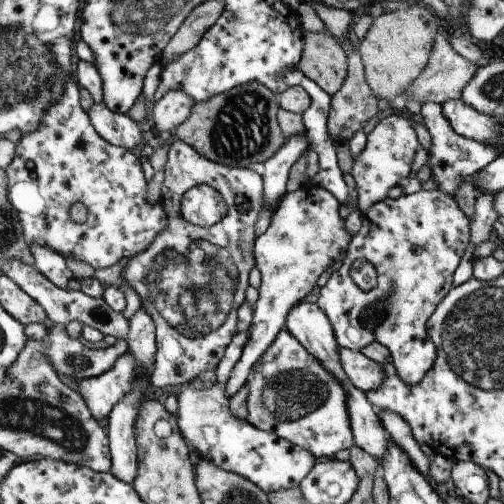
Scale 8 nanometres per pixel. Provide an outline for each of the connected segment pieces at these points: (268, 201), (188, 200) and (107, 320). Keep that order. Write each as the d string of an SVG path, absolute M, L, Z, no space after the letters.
M296 134L296 136L288 138L284 146L259 168L263 182L264 204L262 204L262 212L258 212L258 219L256 220L254 230L256 237L262 236L270 227L274 210L282 196L287 193L286 185L290 168L308 150L307 137Z
M200 184L188 190L180 202L182 218L190 224L210 227L221 222L227 214L223 196L208 184Z
M6 260L1 263L1 270L5 276L8 276L16 285L20 286L37 304L42 306L42 310L46 312L49 323L62 324L66 326L70 322L82 322L82 325L96 328L104 335L124 338L128 336L129 320L122 312L114 312L102 298L91 298L83 294L81 291L68 291L65 288L55 286L36 270L35 266L24 264L22 260Z

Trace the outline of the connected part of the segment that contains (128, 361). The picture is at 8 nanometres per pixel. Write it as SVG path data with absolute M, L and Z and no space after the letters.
M130 352L122 354L114 368L98 377L76 380L78 394L96 422L106 423L112 408L128 394L136 380L136 366Z

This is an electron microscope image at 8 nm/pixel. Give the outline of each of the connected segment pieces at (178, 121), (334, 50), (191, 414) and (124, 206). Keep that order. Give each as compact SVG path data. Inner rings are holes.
M182 90L166 92L161 100L153 104L154 128L160 132L171 132L188 120L194 106L194 100L186 92Z
M303 32L304 52L300 71L330 97L335 96L347 76L347 54L328 32Z
M248 329L237 332L224 352L215 372L217 382L207 390L196 390L186 384L184 391L176 396L178 414L177 426L182 438L199 458L210 460L212 464L224 468L226 472L240 474L256 484L260 490L268 494L285 489L296 488L312 471L318 461L308 450L288 443L270 432L260 431L250 422L236 418L230 412L230 396L226 396L226 384L230 372L240 360L243 347L248 342Z
M64 80L62 98L54 102L42 116L38 130L23 134L15 146L14 159L5 172L8 178L8 201L20 218L22 234L28 246L48 246L64 258L85 262L95 270L124 263L136 254L144 252L152 240L166 230L166 212L162 204L146 202L147 182L141 163L126 148L109 144L94 128L80 103L78 82ZM81 203L87 210L84 224L76 224L70 218L70 208Z

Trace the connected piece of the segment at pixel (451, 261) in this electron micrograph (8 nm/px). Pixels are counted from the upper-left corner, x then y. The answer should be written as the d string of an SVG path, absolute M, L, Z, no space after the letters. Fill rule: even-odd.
M420 190L402 194L396 199L386 198L372 204L366 212L361 212L361 216L361 228L356 235L352 235L342 266L321 284L317 306L326 314L341 348L360 352L368 344L382 344L388 348L393 368L396 368L396 375L402 383L416 386L437 358L436 346L427 332L428 318L454 288L454 272L470 243L468 216L460 210L452 196L440 190ZM356 260L367 260L376 270L376 287L368 292L360 289L350 277L349 269Z

